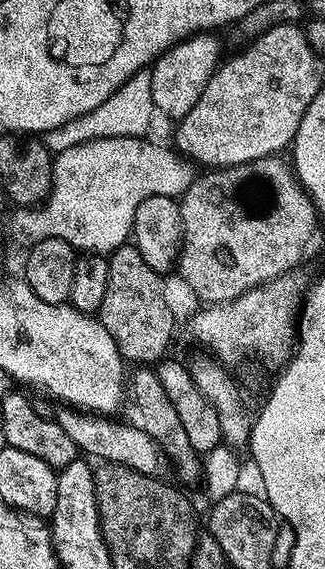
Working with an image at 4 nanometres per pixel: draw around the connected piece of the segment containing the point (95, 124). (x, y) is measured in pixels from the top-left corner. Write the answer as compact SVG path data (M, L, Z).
M149 69L137 70L111 98L104 100L104 104L100 104L100 108L96 108L68 124L64 124L58 130L47 132L44 141L51 154L60 154L65 149L84 144L86 141L94 141L97 138L143 137L147 133L145 130L153 124L154 116L156 117L151 83L152 76Z

